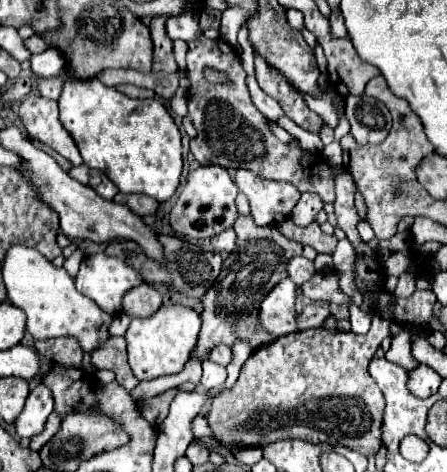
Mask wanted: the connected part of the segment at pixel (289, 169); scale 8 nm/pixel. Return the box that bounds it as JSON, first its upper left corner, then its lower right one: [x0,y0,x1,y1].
[186,35,334,203]

